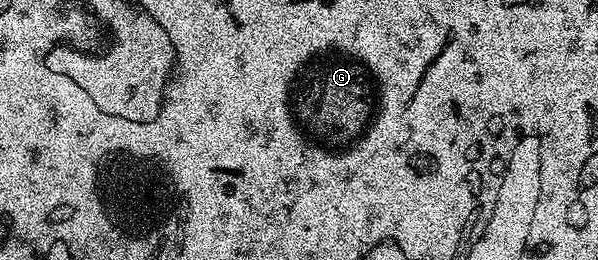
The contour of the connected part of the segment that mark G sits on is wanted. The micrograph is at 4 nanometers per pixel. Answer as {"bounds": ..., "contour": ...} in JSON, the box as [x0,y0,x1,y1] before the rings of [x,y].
{"bounds":[297,49,381,153],"contour":[[[329,49],[329,53],[317,53],[301,65],[301,97],[297,97],[297,101],[305,105],[305,113],[317,109],[317,117],[305,117],[309,137],[321,141],[329,153],[345,153],[345,149],[353,149],[353,145],[363,143],[365,136],[377,132],[381,117],[381,81],[377,81],[377,73],[373,73],[365,61]]]}

